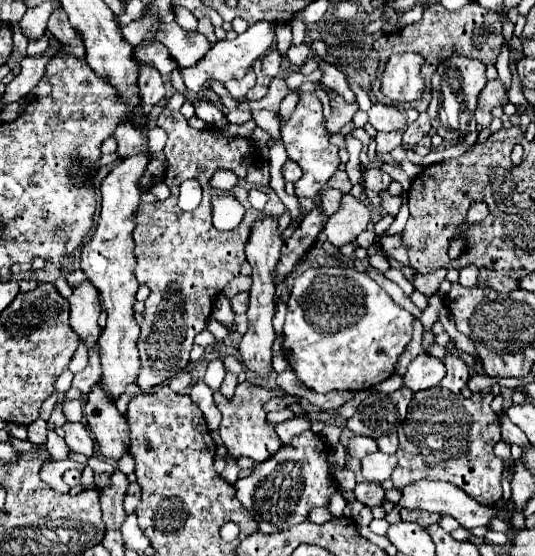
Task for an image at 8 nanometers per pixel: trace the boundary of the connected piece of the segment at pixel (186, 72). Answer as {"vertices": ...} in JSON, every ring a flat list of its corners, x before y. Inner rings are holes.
{"vertices":[[258,21,254,25,250,25,242,35,238,35,236,39,228,41,218,41,210,51,208,55,204,57,204,61,198,61,196,65,188,67,188,69,182,69,182,77,184,77,184,83,190,91,194,91,196,95,204,95,204,91,208,89,208,79,218,79,220,83,226,83,230,79,242,79,246,75,246,71,254,65,256,59,260,59,262,55,266,55,266,51,270,49,272,41,274,41,274,27,272,23,268,21]]}

